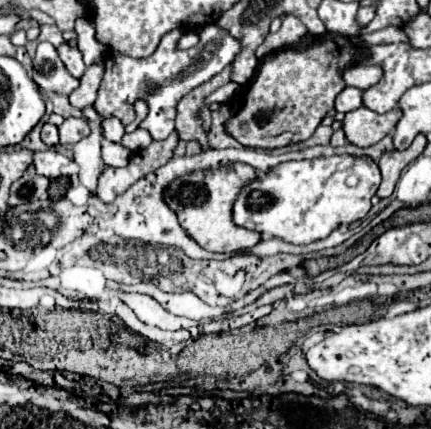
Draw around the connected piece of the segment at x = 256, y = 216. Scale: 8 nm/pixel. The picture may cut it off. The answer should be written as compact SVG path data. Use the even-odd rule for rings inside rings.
M332 155L312 161L288 161L242 187L232 207L232 219L238 227L306 245L328 237L342 223L364 219L372 207L378 183L380 171L370 157Z

